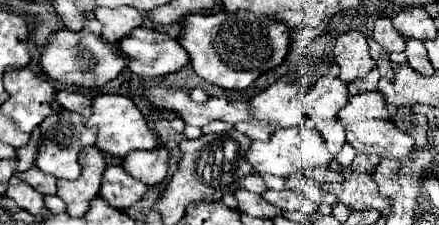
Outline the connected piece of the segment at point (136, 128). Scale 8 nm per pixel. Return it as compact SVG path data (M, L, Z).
M101 94L93 100L91 108L93 110L91 110L91 118L87 120L87 126L99 126L99 136L95 146L101 152L125 158L133 150L153 150L157 146L155 132L147 126L145 116L133 104L131 98L119 96L119 94Z

